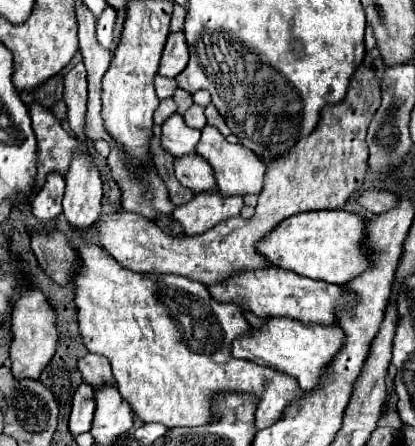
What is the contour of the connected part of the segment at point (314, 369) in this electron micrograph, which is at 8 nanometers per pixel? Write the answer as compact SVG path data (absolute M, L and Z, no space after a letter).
M272 317L262 327L254 327L246 335L236 337L232 343L232 357L278 369L294 377L302 391L312 391L320 383L320 369L332 361L342 343L344 331L338 325L306 325L290 317Z

